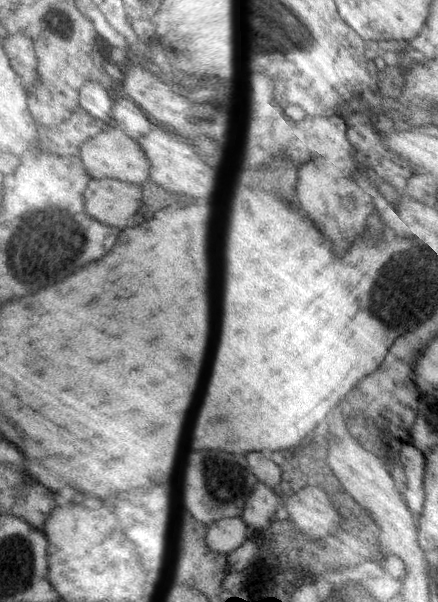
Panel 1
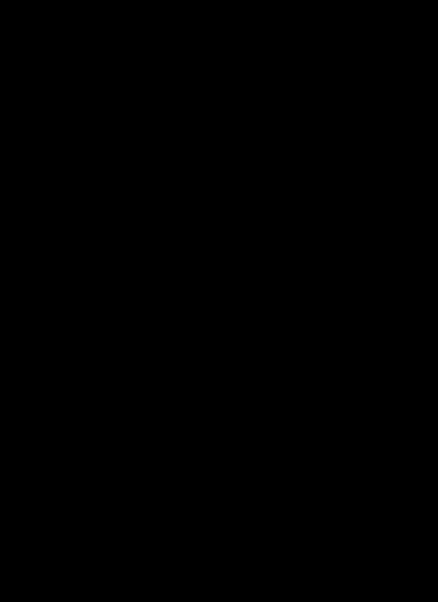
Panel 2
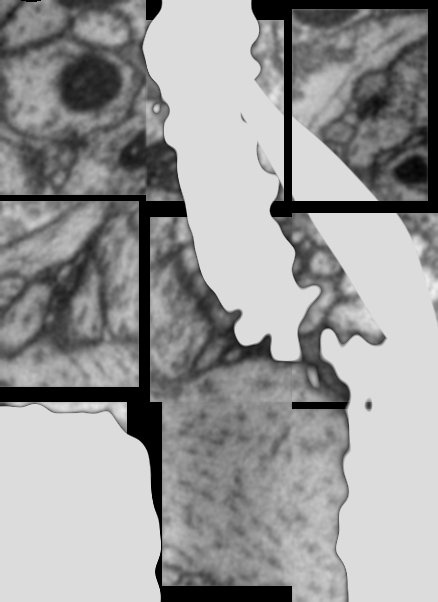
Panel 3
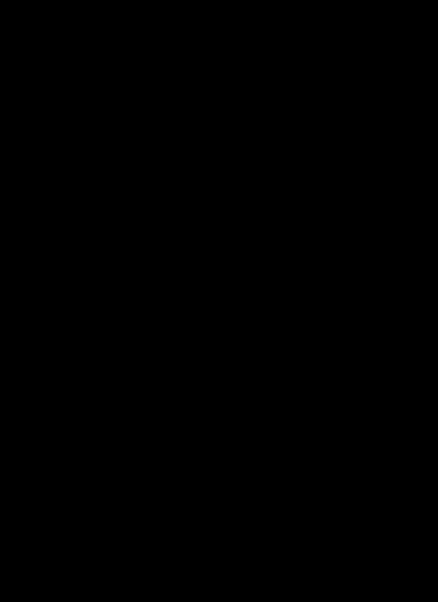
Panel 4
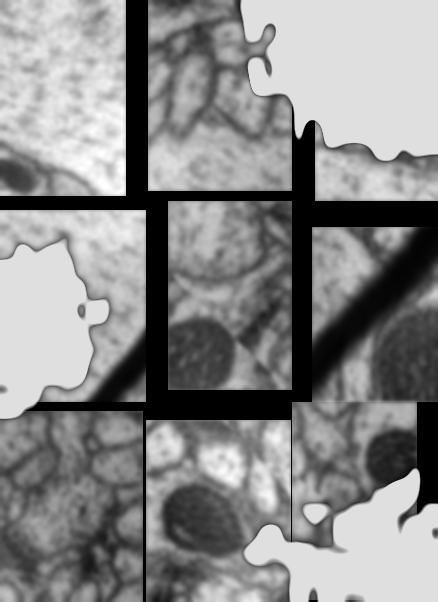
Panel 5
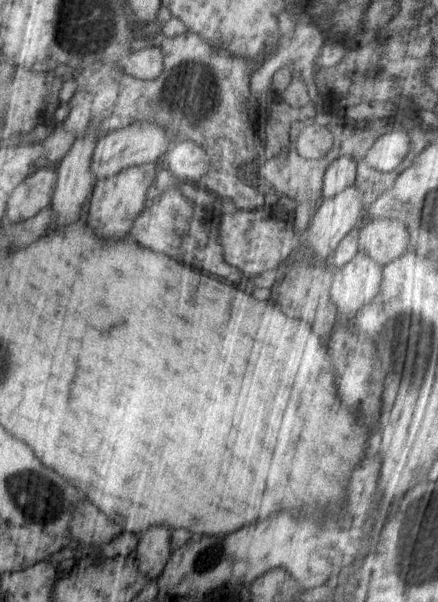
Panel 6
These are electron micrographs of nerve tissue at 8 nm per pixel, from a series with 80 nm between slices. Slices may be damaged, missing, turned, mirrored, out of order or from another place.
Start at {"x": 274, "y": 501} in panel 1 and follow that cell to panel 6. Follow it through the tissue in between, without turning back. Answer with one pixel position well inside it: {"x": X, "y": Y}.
{"x": 154, "y": 550}

